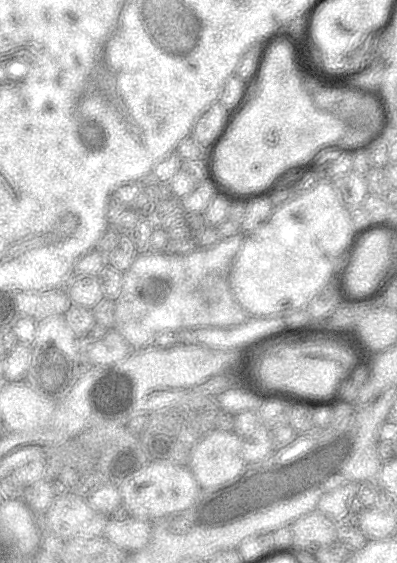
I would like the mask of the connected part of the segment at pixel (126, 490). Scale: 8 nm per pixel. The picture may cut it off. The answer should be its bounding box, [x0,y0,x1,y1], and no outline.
[118,461,201,521]

